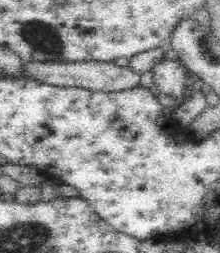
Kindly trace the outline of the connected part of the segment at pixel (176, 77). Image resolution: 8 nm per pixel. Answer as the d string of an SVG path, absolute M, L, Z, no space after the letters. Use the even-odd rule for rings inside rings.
M163 57L151 68L151 78L161 94L169 97L183 98L185 82L189 77L184 65L179 60Z

